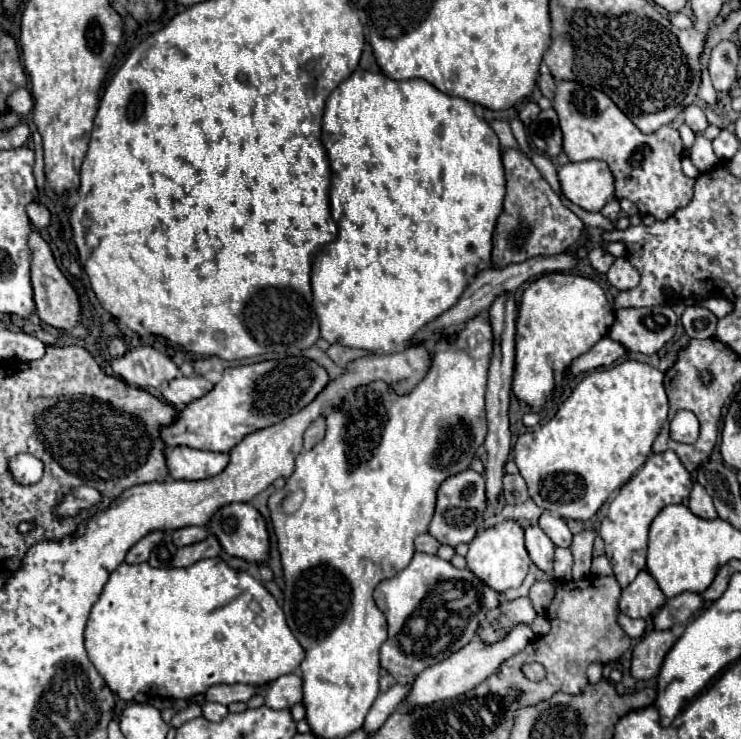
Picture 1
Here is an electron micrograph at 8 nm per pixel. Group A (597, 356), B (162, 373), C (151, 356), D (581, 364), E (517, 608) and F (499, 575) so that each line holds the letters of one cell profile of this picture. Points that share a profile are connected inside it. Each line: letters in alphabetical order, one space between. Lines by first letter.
A D
B C
E
F

